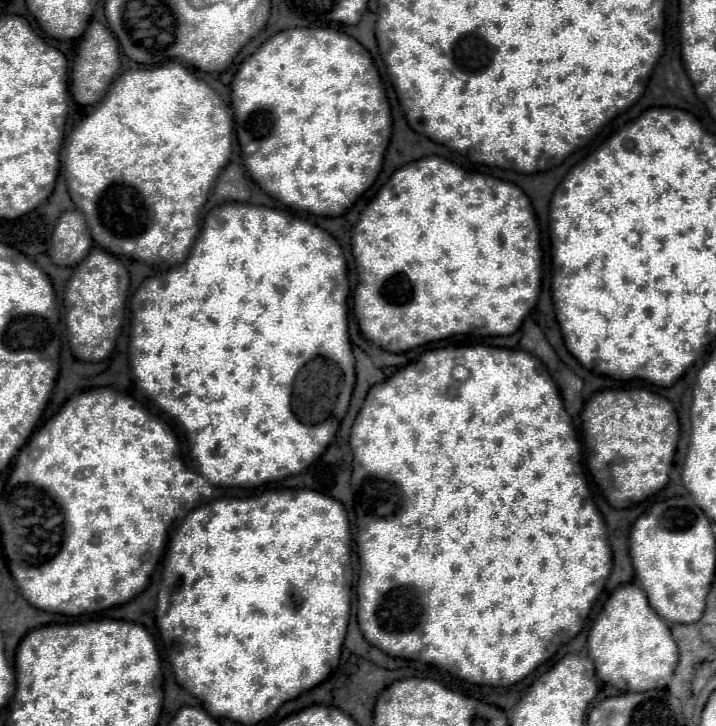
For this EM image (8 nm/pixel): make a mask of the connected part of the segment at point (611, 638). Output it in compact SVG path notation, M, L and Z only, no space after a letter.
M635 584L619 586L605 602L597 622L589 632L589 658L595 662L597 679L623 692L647 692L663 688L679 662L677 644L669 624L653 612L645 592Z

